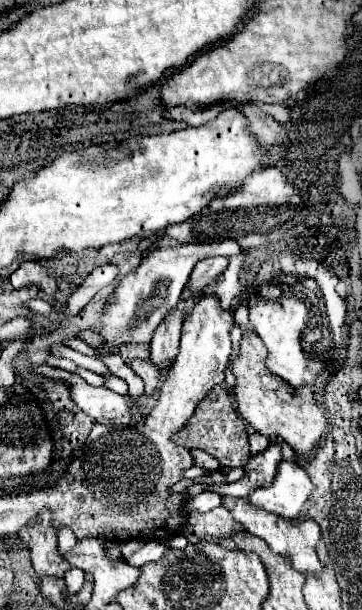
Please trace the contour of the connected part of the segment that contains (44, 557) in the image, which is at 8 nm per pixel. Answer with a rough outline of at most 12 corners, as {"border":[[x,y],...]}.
{"border":[[51,512],[27,526],[33,570],[63,578],[71,566],[57,550]]}

